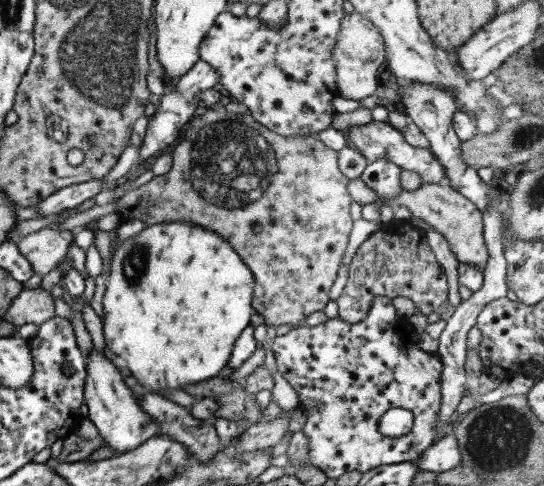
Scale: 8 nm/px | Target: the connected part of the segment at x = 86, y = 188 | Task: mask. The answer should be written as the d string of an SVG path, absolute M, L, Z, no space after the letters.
M101 179L65 186L31 207L37 208L35 218L45 218L59 214L63 209L71 209L85 200L93 199L103 189L105 187L101 186Z

